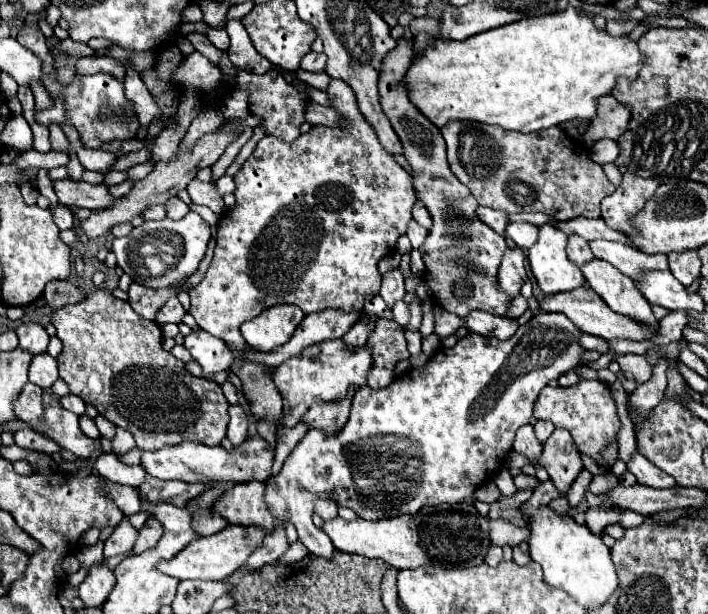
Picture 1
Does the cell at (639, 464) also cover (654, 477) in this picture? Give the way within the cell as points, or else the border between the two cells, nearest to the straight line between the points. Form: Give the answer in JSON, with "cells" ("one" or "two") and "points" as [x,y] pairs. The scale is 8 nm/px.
{"cells":"one","points":[[646,470]]}

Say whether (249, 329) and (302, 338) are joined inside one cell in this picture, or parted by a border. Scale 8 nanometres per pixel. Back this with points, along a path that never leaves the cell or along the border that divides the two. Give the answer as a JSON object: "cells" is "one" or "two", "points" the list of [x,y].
{"cells":"two","points":[[246,343],[261,352],[270,352],[276,349],[277,346],[289,342],[297,326],[301,324],[306,315]]}

